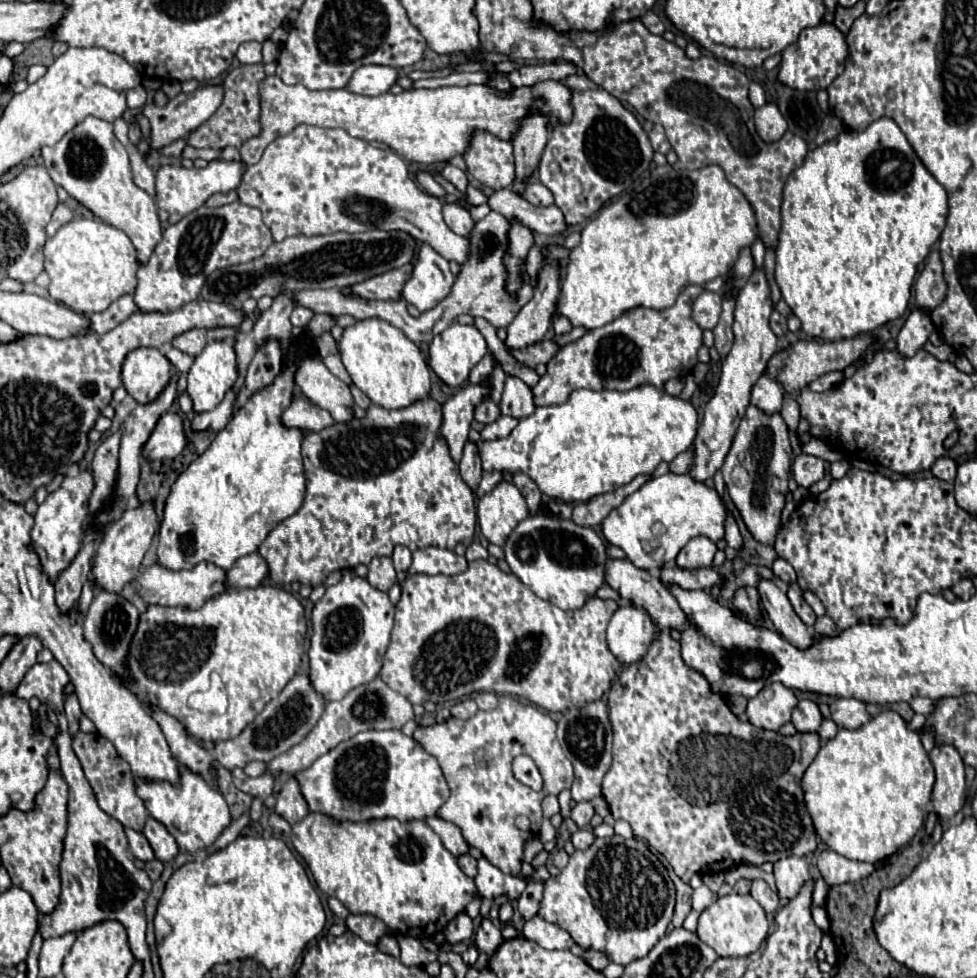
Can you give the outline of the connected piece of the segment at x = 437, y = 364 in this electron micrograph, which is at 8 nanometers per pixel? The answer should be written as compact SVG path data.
M453 323L435 335L429 345L429 365L449 387L459 387L479 359L487 353L487 343L475 325Z

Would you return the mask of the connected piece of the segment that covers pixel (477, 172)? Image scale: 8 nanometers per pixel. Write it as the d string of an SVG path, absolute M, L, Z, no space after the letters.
M477 131L471 139L471 147L465 153L469 173L493 191L507 189L515 179L513 147L509 141L501 141L491 133Z

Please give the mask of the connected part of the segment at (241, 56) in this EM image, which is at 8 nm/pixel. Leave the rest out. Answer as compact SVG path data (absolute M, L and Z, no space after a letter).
M249 41L249 43L243 43L235 57L243 63L243 65L253 65L253 63L261 63L261 43L257 41Z

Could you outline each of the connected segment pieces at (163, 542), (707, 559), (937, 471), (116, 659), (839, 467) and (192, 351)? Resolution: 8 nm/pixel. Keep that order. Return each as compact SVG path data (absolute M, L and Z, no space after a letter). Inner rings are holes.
M283 363L283 369L273 383L253 393L249 401L233 413L227 427L215 435L207 451L175 479L171 493L165 499L163 521L159 525L157 559L161 567L181 571L191 569L201 561L209 561L217 567L231 569L237 559L257 551L267 533L303 505L305 469L301 461L301 441L305 431L281 423L281 415L291 405L295 391L295 365Z
M695 537L695 539L691 539L679 551L679 555L677 555L677 567L687 569L687 571L711 567L715 553L717 553L717 547L715 547L715 543L711 539L707 539L707 537Z
M941 457L941 459L937 459L933 463L931 471L933 471L933 475L937 479L943 479L947 483L953 483L955 481L955 475L957 475L957 463L953 459L949 459L949 457Z
M99 591L85 615L83 629L85 629L85 639L93 645L95 657L109 667L117 677L125 675L125 657L127 657L127 647L131 643L131 635L135 633L135 627L139 623L139 611L131 601L127 601L123 595Z
M846 460L836 461L830 464L830 474L833 479L841 479L847 474L847 471L851 468L851 465Z
M191 329L191 331L185 331L181 333L179 337L173 339L173 347L177 347L179 351L191 355L191 357L197 357L203 347L207 345L207 331L205 329Z

